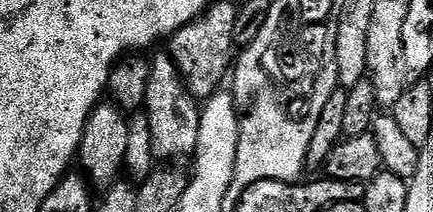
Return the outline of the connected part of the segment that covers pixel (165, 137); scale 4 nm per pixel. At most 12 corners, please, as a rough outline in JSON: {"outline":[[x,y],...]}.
{"outline":[[172,54],[151,61],[152,155],[179,163],[199,146],[201,105]]}

